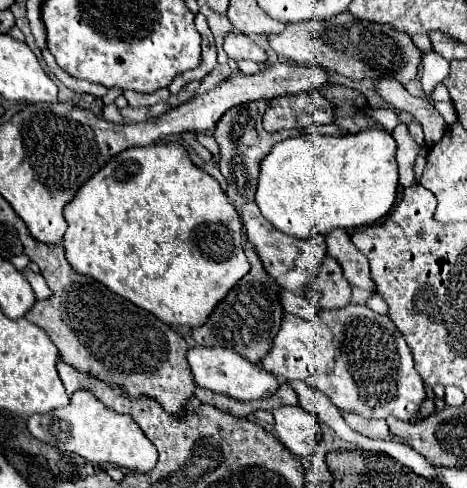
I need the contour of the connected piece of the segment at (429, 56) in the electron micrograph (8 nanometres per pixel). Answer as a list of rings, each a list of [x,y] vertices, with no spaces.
[[[424,53],[422,57],[422,65],[424,65],[424,71],[422,71],[422,87],[424,91],[432,91],[438,83],[442,83],[446,77],[448,77],[448,71],[450,71],[450,61],[446,61],[444,57],[440,57],[438,53]]]

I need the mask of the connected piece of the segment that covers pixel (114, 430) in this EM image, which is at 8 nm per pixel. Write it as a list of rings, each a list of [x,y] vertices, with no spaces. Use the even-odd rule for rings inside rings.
[[[90,391],[72,393],[70,403],[62,409],[54,409],[44,415],[32,415],[28,419],[28,429],[36,439],[54,445],[60,451],[76,453],[94,463],[112,463],[130,471],[148,471],[158,459],[156,447],[140,431],[136,421],[130,415],[122,415],[104,407]]]

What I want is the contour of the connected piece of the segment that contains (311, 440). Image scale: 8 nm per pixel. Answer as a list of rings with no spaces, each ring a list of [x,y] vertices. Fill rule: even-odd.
[[[278,407],[274,413],[274,429],[276,437],[288,451],[300,457],[310,457],[314,453],[314,447],[322,439],[322,429],[316,421],[316,417],[306,411],[304,407]]]

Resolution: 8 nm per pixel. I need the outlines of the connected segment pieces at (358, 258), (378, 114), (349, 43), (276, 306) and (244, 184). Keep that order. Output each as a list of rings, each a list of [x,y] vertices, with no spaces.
[[[336,229],[326,235],[326,243],[328,243],[328,255],[338,259],[348,283],[366,289],[368,293],[374,293],[376,285],[372,283],[370,277],[368,259],[354,247],[350,235],[344,229]]]
[[[368,109],[368,115],[372,117],[372,119],[376,119],[380,125],[384,125],[384,129],[386,131],[392,131],[396,125],[398,125],[398,117],[396,117],[396,113],[394,111],[390,111],[390,109]]]
[[[340,13],[328,21],[306,21],[292,23],[284,33],[268,37],[270,47],[294,61],[294,63],[316,63],[326,71],[336,71],[352,79],[380,79],[382,75],[392,75],[398,83],[406,85],[416,79],[422,51],[412,43],[412,37],[404,31],[394,31],[394,27],[360,21],[352,13]]]
[[[244,241],[244,249],[246,249],[246,257],[250,261],[248,275],[244,275],[228,291],[228,295],[214,307],[208,321],[202,327],[190,329],[190,333],[192,333],[192,339],[202,347],[232,349],[232,351],[238,351],[238,355],[242,355],[250,363],[258,363],[270,349],[272,339],[276,337],[276,333],[280,329],[284,311],[278,301],[278,293],[280,293],[278,285],[266,275],[258,255],[252,251],[252,247],[246,241]]]
[[[258,99],[256,103],[242,103],[240,107],[232,107],[232,111],[226,111],[216,129],[214,137],[220,145],[220,171],[228,181],[226,195],[232,199],[236,207],[242,207],[246,201],[254,201],[256,183],[258,183],[258,163],[272,151],[272,145],[278,141],[284,141],[290,137],[301,134],[300,128],[280,131],[280,133],[266,133],[262,127],[262,115],[270,107],[272,99]]]

